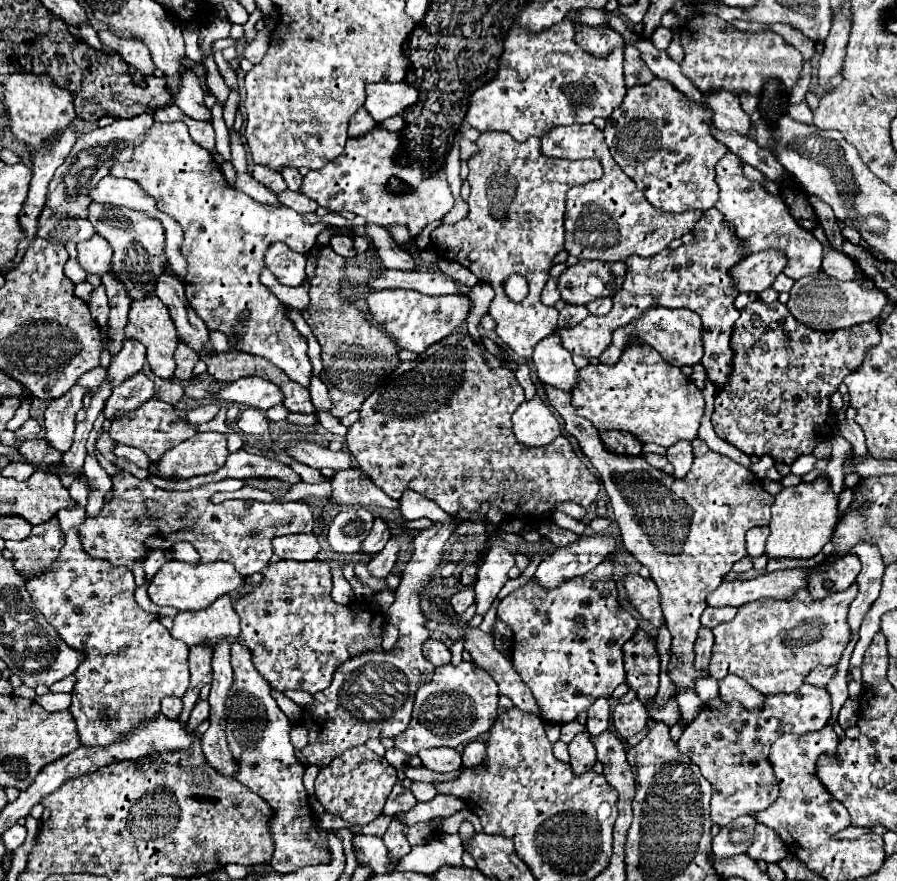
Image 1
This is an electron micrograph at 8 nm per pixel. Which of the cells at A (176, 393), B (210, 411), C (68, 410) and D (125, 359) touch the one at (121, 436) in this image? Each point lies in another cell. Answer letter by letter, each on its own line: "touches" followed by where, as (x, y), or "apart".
A: touches (164, 401)
B: touches (188, 421)
C: apart
D: apart

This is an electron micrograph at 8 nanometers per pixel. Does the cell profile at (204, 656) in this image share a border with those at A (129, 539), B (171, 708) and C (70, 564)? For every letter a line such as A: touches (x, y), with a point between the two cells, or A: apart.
A: apart
B: touches (181, 708)
C: touches (189, 673)

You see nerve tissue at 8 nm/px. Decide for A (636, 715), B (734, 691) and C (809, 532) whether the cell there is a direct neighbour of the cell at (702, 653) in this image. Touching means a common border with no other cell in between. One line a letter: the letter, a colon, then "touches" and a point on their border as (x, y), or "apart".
A: apart
B: apart
C: apart

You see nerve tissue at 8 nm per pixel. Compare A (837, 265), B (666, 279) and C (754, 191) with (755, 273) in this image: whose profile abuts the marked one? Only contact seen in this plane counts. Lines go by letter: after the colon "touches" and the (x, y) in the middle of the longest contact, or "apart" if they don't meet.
A: apart
B: touches (732, 275)
C: touches (773, 248)

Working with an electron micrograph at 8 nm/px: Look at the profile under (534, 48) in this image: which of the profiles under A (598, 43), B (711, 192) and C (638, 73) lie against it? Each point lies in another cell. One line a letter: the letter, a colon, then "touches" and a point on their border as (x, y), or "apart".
A: touches (586, 49)
B: touches (618, 105)
C: touches (623, 68)

